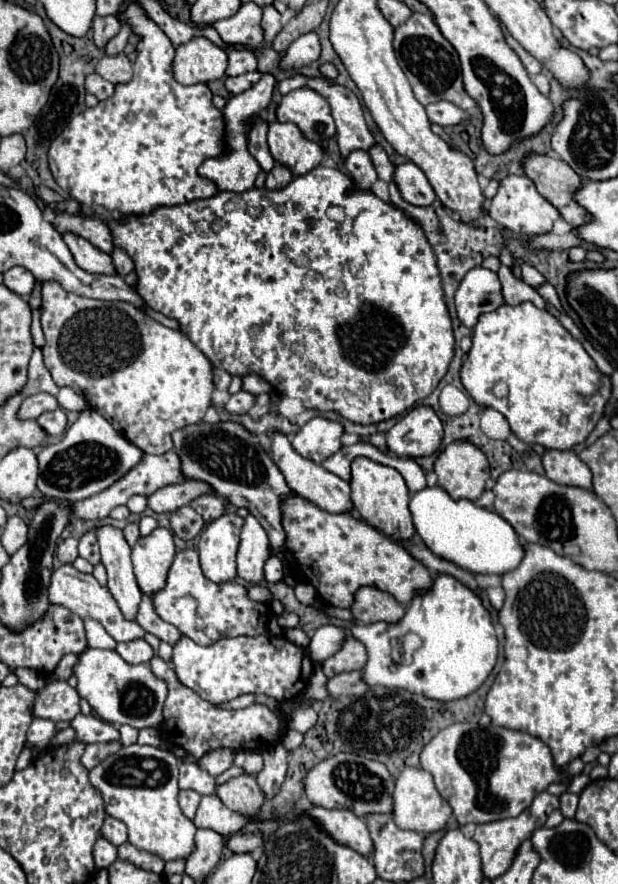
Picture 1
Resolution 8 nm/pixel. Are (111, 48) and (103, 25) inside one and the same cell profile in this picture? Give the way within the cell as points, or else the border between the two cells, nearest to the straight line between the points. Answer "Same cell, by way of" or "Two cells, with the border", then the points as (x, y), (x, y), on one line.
Two cells, with the border (104, 48), (107, 45), (107, 42), (109, 42), (111, 38), (114, 38), (119, 33), (122, 23)

